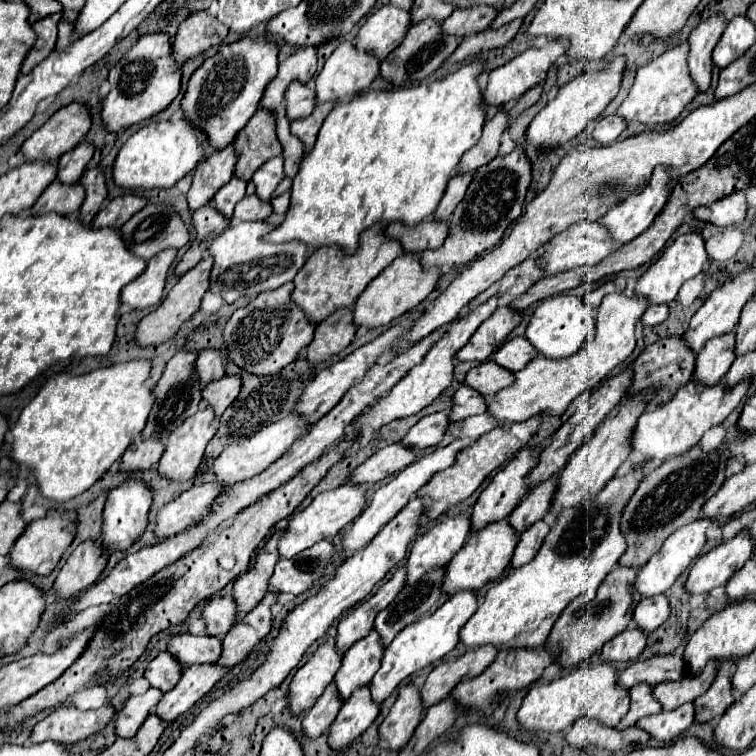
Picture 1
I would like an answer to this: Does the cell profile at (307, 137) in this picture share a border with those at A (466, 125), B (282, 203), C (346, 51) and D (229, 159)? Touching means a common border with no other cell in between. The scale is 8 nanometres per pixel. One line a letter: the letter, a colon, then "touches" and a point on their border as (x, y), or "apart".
A: touches (321, 126)
B: apart
C: touches (326, 101)
D: apart

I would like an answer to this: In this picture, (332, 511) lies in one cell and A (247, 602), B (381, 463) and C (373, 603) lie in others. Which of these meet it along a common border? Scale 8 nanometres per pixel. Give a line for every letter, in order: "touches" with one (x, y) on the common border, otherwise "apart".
A: touches (277, 552)
B: touches (356, 484)
C: apart

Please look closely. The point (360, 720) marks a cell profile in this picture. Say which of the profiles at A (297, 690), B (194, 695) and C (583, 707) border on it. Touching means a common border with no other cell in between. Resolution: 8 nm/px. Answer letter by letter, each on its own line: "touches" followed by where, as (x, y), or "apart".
A: apart
B: apart
C: apart

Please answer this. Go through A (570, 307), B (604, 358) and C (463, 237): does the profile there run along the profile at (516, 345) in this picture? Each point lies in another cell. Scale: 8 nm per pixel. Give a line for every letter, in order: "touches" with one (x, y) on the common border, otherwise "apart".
A: touches (531, 344)
B: touches (525, 364)
C: apart

